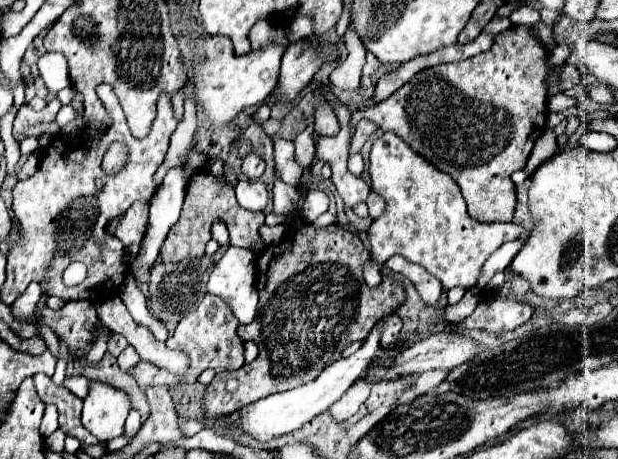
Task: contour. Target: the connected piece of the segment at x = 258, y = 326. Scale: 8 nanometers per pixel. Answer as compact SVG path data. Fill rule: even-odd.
M294 219L288 227L288 235L278 245L268 245L256 255L256 265L260 271L258 277L258 291L260 303L258 313L250 325L240 325L238 335L244 341L254 341L260 347L260 355L254 363L244 365L236 371L216 373L212 383L206 387L202 411L204 417L224 417L232 415L248 403L254 403L260 397L268 397L272 393L288 391L298 385L312 381L324 367L332 365L342 357L342 351L358 341L366 339L372 331L374 323L390 313L396 313L400 305L406 301L406 291L402 281L394 281L392 277L384 277L384 283L378 289L364 287L362 279L362 265L368 261L370 251L362 245L358 235L344 227L322 227L314 229L304 219ZM304 251L312 251L314 257L310 263L298 261Z

